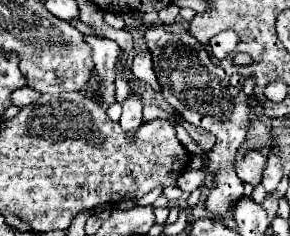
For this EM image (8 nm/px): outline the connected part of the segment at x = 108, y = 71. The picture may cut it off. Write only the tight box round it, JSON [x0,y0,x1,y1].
[86,36,120,108]

